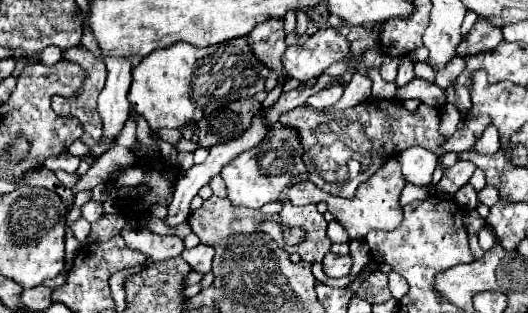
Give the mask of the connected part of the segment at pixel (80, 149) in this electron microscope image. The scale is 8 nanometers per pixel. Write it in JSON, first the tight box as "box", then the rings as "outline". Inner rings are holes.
{"box":[68,140,96,165],"outline":[[[76,140],[70,148],[68,148],[68,152],[72,154],[72,156],[78,156],[78,158],[82,158],[82,160],[86,161],[89,165],[94,164],[96,159],[91,155],[88,155],[90,152],[90,148],[86,146],[86,144],[82,144],[82,140]]]}

